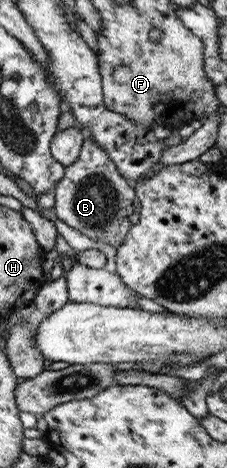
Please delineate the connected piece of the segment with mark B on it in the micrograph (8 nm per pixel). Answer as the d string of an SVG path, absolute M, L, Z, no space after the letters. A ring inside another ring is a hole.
M83 138L76 160L64 167L62 178L55 184L53 190L54 213L56 218L62 220L70 228L78 230L84 236L88 236L90 240L103 242L117 250L131 226L128 222L128 216L133 214L131 202L135 198L132 185L133 183L128 182L127 178L118 174L115 164L96 143L92 143L92 139Z

